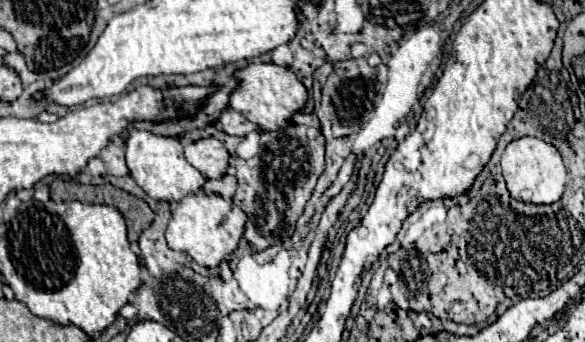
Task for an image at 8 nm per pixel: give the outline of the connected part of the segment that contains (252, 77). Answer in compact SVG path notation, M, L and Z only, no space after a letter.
M251 63L237 71L237 79L241 81L241 87L231 95L231 109L259 125L261 131L283 131L291 123L293 115L307 103L305 85L287 67L279 67L275 63Z

